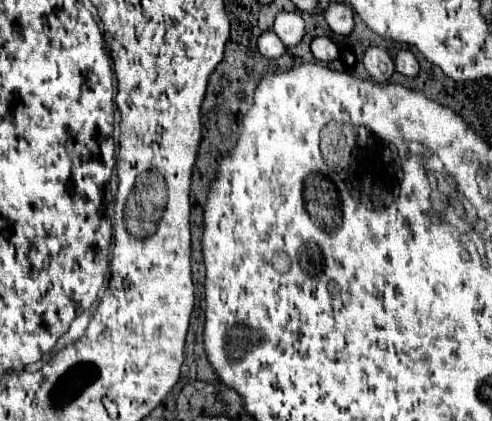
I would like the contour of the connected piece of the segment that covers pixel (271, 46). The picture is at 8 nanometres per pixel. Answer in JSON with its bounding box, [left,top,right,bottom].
[258,31,286,59]

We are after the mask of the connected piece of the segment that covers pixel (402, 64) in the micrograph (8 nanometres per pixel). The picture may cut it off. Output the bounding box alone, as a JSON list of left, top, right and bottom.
[394,51,418,77]

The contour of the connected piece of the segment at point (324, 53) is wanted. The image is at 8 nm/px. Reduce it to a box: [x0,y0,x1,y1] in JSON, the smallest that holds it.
[312,37,338,61]

